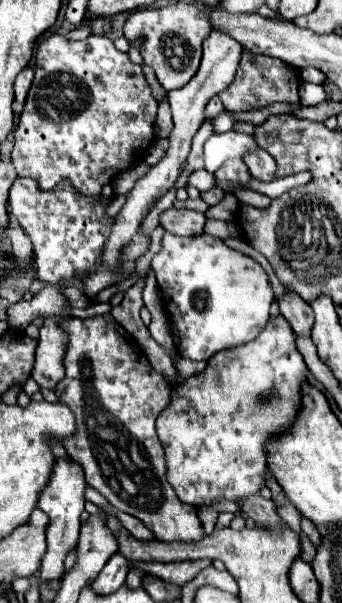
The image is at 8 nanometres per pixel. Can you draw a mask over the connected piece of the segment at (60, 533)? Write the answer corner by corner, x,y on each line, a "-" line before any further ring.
59,458
55,464
55,472
51,476
51,484
41,492
41,498
37,506
49,516
49,526
47,526
47,552
41,560
41,582
61,578
63,576
63,560
67,552
77,544
79,538
79,528
81,528
81,512
85,506
83,490
85,490
85,478
83,478
83,468
77,462
67,462

